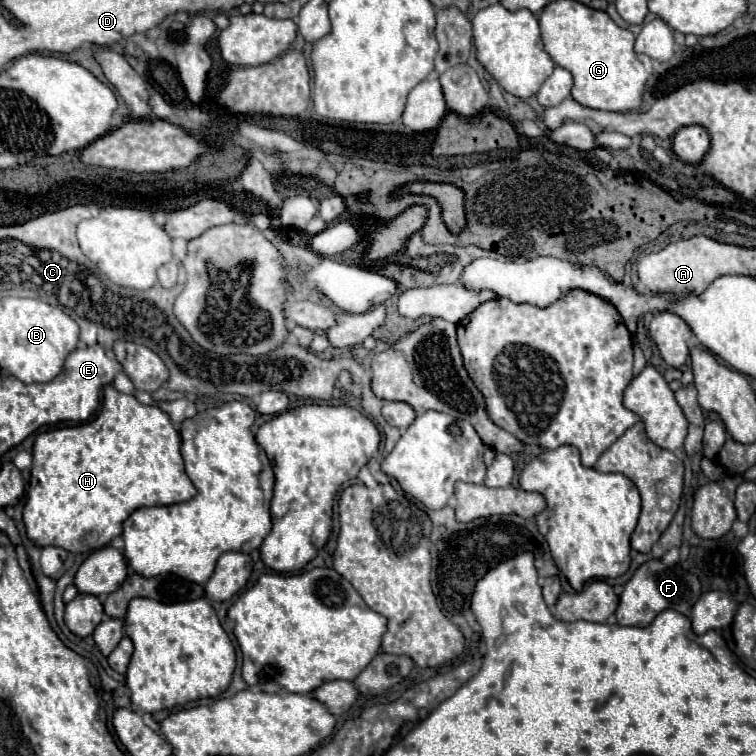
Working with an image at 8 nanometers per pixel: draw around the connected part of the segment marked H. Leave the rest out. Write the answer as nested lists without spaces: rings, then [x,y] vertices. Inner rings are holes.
[[[113,385],[103,389],[101,413],[81,425],[39,433],[33,445],[33,467],[23,509],[29,539],[37,547],[61,547],[73,554],[89,554],[121,535],[123,523],[139,507],[173,505],[189,501],[197,491],[185,473],[179,453],[181,437],[175,425],[155,405],[143,405],[133,395],[119,393]]]

